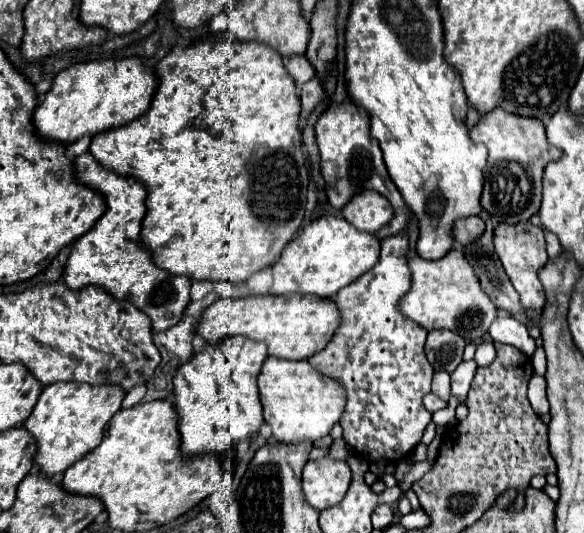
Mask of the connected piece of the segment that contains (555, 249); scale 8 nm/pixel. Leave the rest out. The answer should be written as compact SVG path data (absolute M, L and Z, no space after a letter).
M549 232L546 234L546 250L550 257L558 256L562 252L562 247L555 234Z

